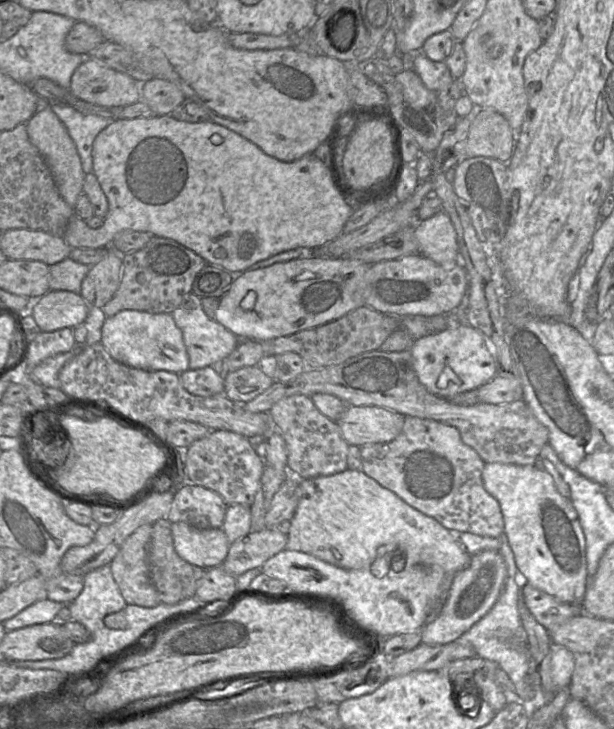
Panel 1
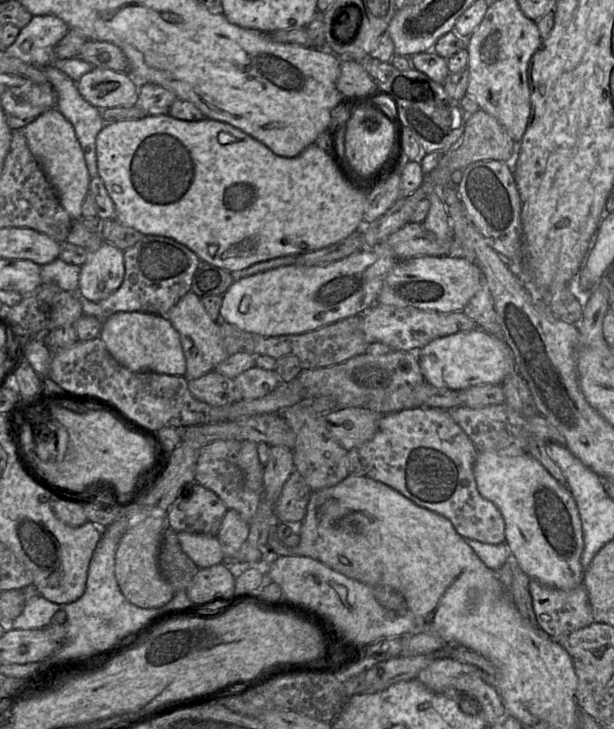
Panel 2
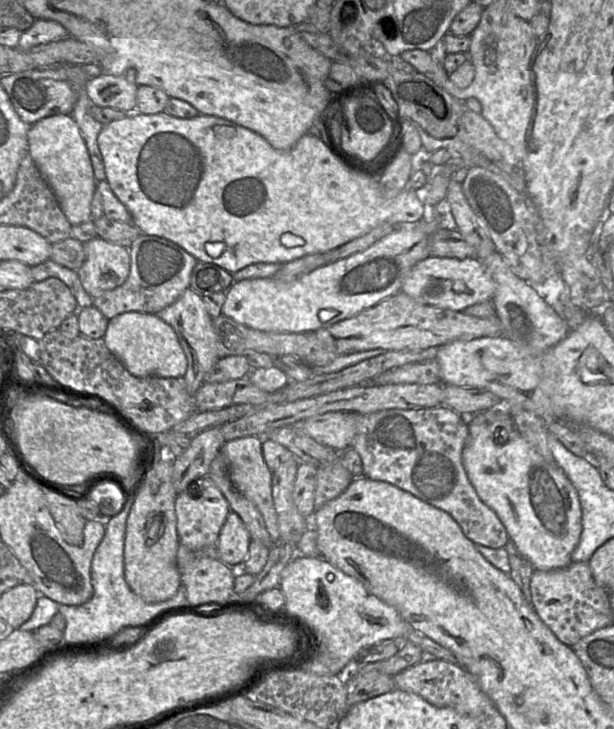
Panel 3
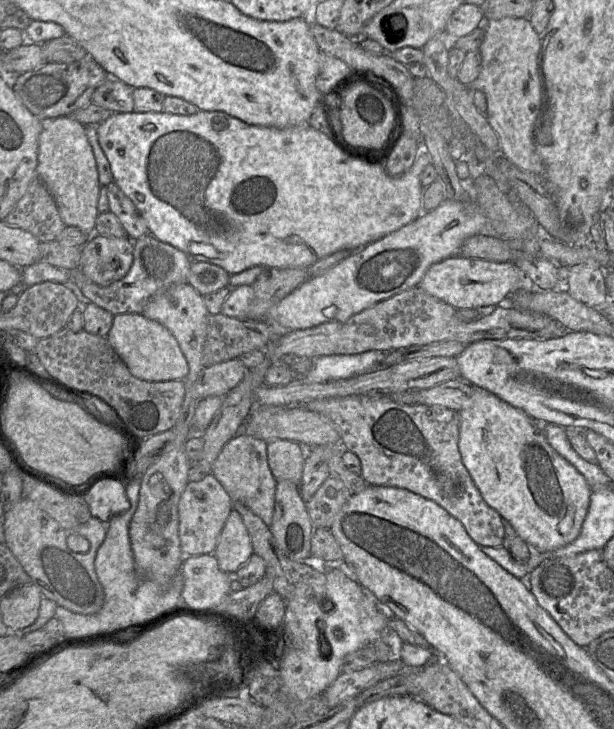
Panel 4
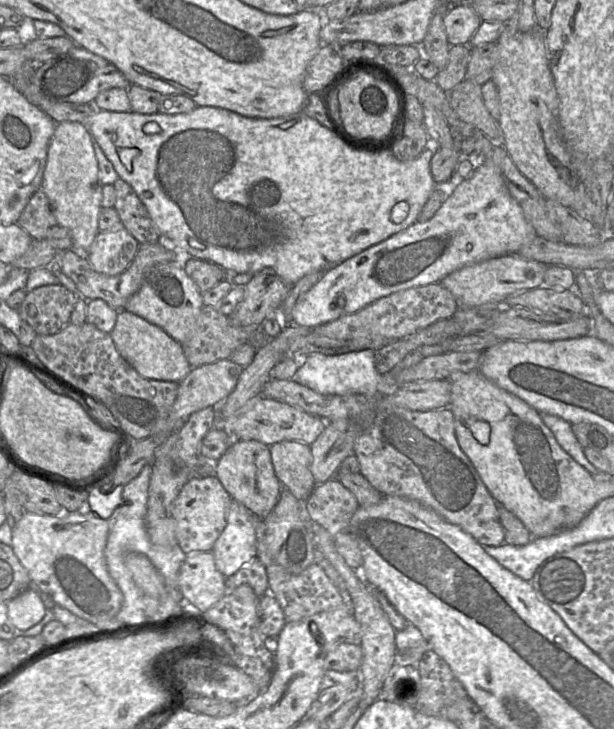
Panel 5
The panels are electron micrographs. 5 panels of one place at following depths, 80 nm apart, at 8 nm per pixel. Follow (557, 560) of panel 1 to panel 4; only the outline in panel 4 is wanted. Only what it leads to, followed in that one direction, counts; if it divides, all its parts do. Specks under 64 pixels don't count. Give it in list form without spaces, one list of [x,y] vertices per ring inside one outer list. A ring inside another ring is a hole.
[[[474,387],[471,398],[466,402],[460,414],[459,450],[462,463],[469,472],[484,501],[508,522],[516,533],[531,547],[540,553],[549,553],[573,542],[579,535],[590,504],[591,489],[584,476],[566,459],[560,456],[548,443],[542,427],[523,411],[514,408],[485,389]]]

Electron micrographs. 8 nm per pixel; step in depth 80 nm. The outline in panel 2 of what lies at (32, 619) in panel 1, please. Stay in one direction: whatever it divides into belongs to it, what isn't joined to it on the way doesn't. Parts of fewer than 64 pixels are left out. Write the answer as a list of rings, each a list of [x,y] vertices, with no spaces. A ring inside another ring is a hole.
[[[31,585],[21,590],[28,591],[28,599],[23,611],[12,621],[11,626],[20,630],[48,627],[52,623],[53,615],[61,610],[62,604],[48,601],[37,594],[36,590],[31,590]]]

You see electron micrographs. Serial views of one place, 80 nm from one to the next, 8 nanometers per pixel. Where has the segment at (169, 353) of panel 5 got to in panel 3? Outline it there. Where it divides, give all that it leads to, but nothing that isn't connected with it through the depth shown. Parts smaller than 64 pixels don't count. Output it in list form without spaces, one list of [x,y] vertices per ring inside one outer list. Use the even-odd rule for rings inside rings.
[[[129,311],[108,322],[103,337],[107,348],[136,377],[183,377],[187,358],[174,329],[153,313]]]

